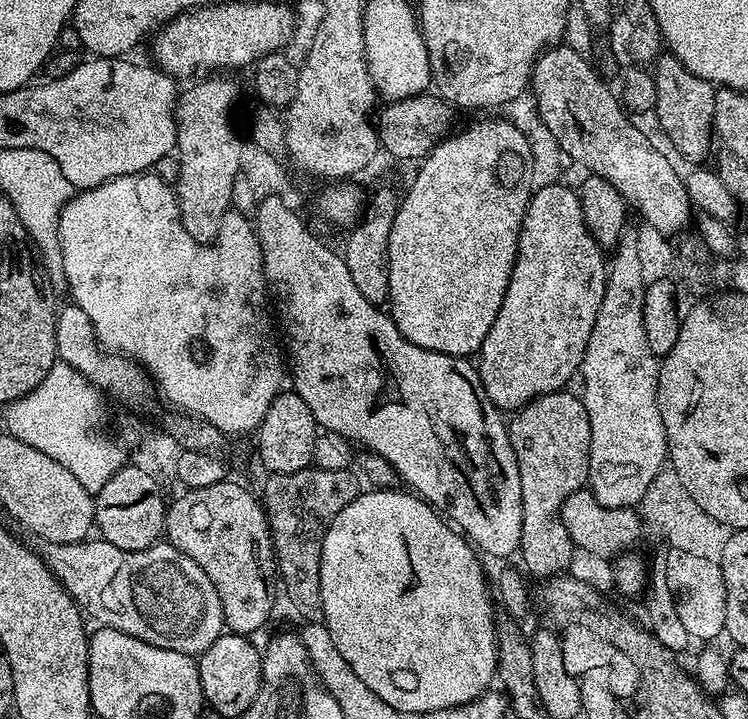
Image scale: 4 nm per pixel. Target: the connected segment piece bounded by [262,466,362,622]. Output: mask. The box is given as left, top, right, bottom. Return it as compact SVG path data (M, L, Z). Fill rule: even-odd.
M341 466L336 470L324 470L310 467L306 470L298 470L294 474L271 474L264 484L264 496L262 503L264 513L268 515L268 531L272 538L272 550L276 553L276 570L278 584L284 587L284 596L292 603L292 608L301 616L304 622L323 621L322 610L322 578L320 567L322 566L322 542L326 538L326 530L334 518L362 491L361 481L355 471L347 472L347 467Z

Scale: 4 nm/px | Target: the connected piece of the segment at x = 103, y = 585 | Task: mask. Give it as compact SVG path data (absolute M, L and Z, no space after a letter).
M32 533L24 541L99 627L121 630L148 645L191 656L205 652L225 631L217 588L192 558L172 544L157 542L146 550L126 551L102 538L58 544Z

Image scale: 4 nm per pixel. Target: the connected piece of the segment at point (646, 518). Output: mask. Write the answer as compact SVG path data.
M663 470L656 475L648 490L638 505L641 525L648 531L664 541L670 548L691 552L697 556L718 560L726 542L729 541L732 530L724 523L710 518L708 514L698 506L686 491L686 486L678 481L677 474L671 470Z

